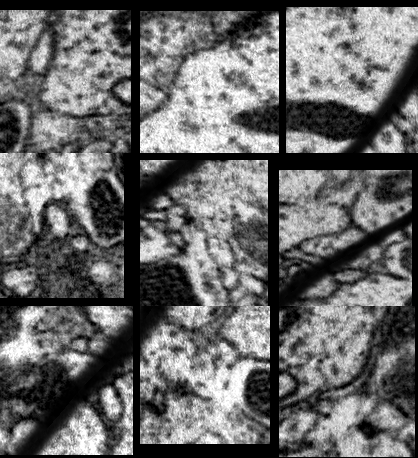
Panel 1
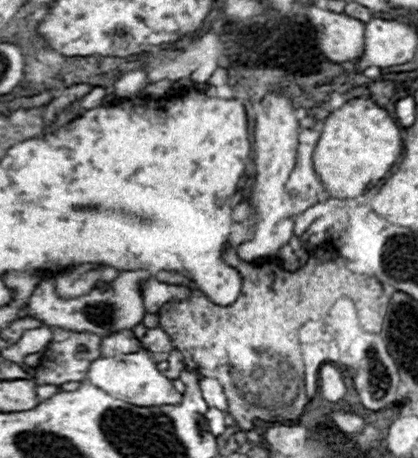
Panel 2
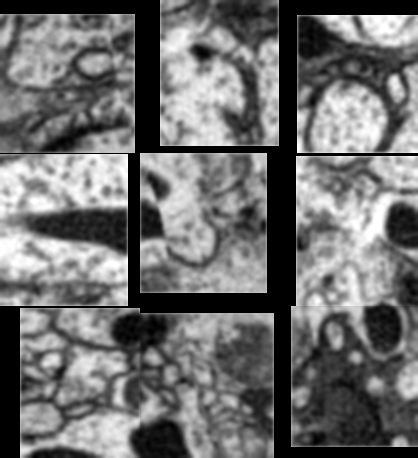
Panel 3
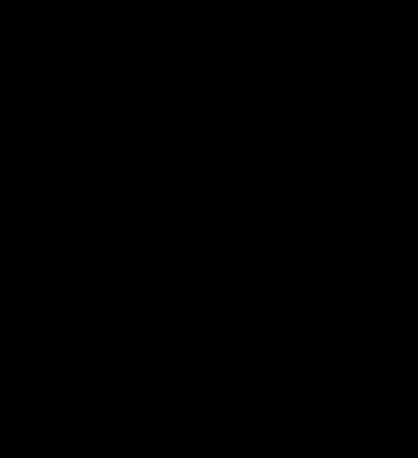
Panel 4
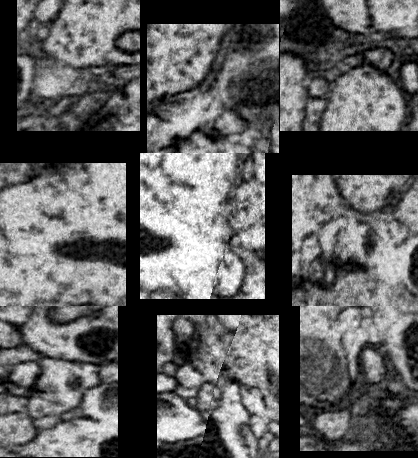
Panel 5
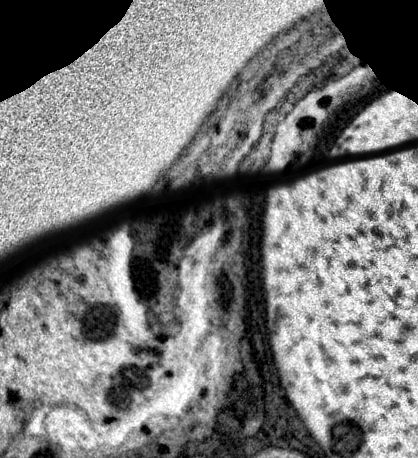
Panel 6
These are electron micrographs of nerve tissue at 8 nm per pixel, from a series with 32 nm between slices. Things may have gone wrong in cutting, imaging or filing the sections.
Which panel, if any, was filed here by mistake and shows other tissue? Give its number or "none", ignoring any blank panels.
6

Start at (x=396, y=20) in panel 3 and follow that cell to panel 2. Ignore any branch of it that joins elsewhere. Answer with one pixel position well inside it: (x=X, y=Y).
(x=386, y=43)

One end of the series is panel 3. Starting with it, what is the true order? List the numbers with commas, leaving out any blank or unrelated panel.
3, 1, 5, 2

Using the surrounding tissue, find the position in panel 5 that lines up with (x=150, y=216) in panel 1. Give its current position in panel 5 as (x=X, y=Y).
(x=181, y=394)

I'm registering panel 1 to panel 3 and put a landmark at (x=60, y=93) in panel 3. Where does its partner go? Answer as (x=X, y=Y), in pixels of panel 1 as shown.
(x=97, y=121)

